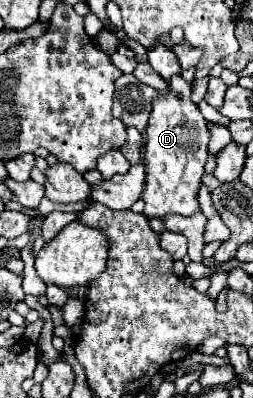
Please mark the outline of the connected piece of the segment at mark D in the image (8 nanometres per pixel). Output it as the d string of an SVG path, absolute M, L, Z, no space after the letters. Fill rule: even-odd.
M178 73L168 83L168 93L152 101L144 145L146 183L142 199L146 203L146 217L164 217L168 213L192 215L200 209L196 193L200 189L200 177L204 175L204 163L208 159L210 133L206 127L208 121L190 99L190 89L190 83Z

